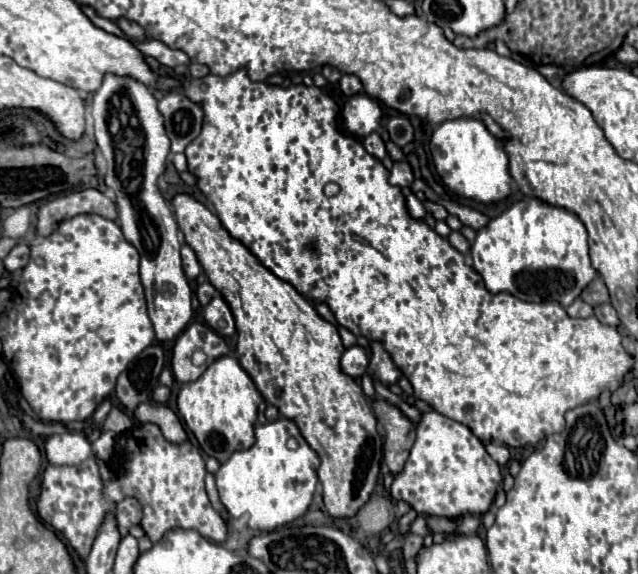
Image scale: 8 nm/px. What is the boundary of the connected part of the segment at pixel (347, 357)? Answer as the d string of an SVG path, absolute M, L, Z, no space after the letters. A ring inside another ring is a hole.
M359 344L347 348L343 352L343 358L341 358L341 368L345 374L349 374L351 378L359 378L365 374L367 370L367 364L369 364L369 356L367 356L367 350Z

